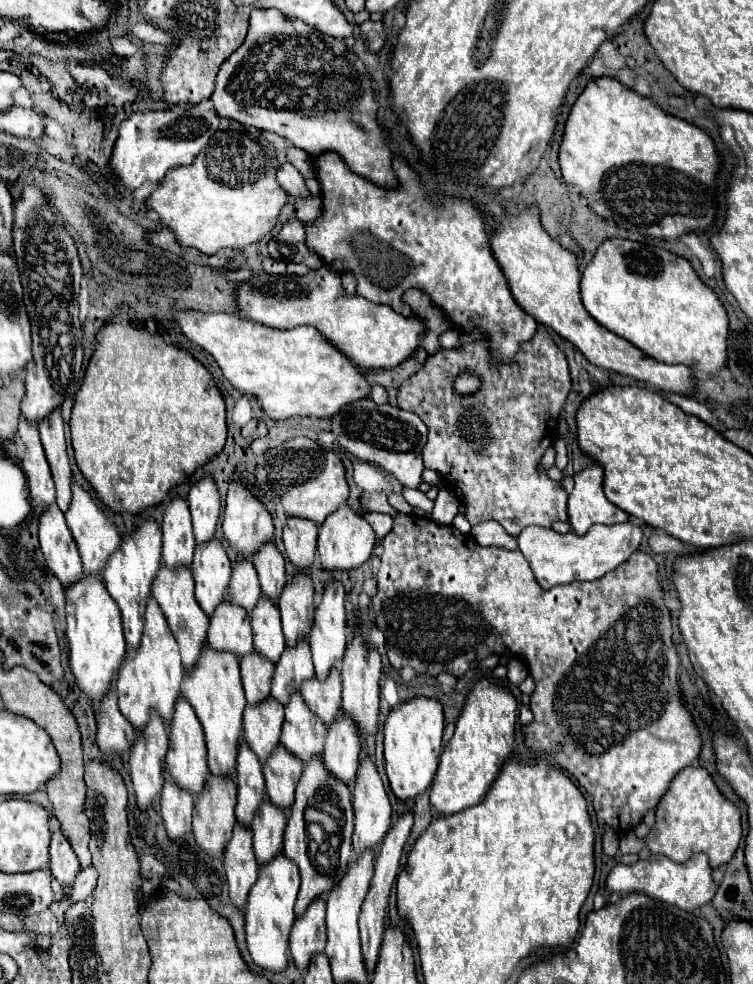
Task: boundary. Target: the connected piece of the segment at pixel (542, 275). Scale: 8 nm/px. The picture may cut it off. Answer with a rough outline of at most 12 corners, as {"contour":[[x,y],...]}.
{"contour":[[535,208],[487,218],[513,298],[599,368],[695,396],[691,368],[605,330]]}

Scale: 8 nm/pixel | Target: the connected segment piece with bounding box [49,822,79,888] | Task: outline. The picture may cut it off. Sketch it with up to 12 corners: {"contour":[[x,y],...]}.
{"contour":[[53,822],[51,872],[69,886],[79,872],[79,860]]}

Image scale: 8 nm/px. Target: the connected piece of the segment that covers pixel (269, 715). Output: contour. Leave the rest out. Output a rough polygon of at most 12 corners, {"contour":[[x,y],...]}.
{"contour":[[247,706],[243,738],[261,764],[279,746],[283,708]]}

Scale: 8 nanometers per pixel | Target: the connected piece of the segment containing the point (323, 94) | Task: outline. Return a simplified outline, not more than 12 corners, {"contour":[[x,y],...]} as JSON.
{"contour":[[279,10],[223,62],[219,118],[393,188],[363,62]]}

